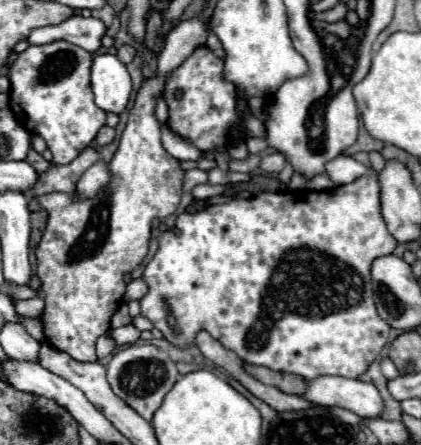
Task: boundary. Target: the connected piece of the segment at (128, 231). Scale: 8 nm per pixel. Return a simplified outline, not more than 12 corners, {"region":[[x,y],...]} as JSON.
{"region":[[208,20],[166,36],[110,182],[38,198],[46,340],[96,362],[124,274],[184,170],[160,142],[154,94],[206,44]]}

